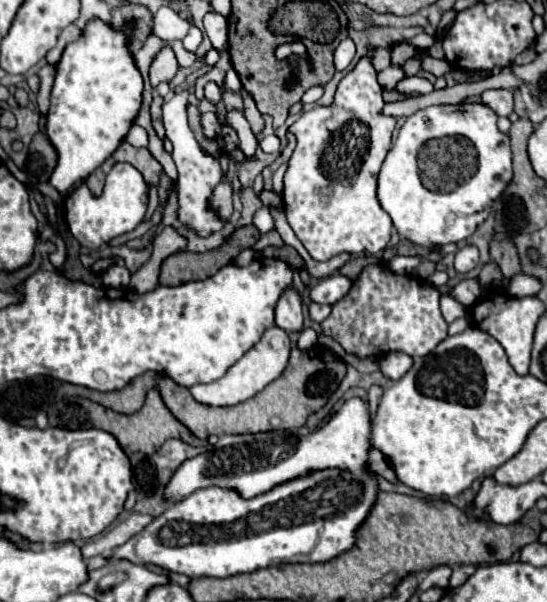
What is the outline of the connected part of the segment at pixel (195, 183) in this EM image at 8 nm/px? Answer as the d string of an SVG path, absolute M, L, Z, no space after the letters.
M187 92L177 94L169 102L163 104L163 124L165 124L165 137L172 142L171 156L179 170L176 183L177 196L179 196L179 220L183 224L187 224L189 228L197 230L201 236L221 230L223 220L219 220L211 210L207 210L207 198L209 198L211 190L221 182L223 174L219 168L219 160L207 156L199 148L199 144L187 124Z

